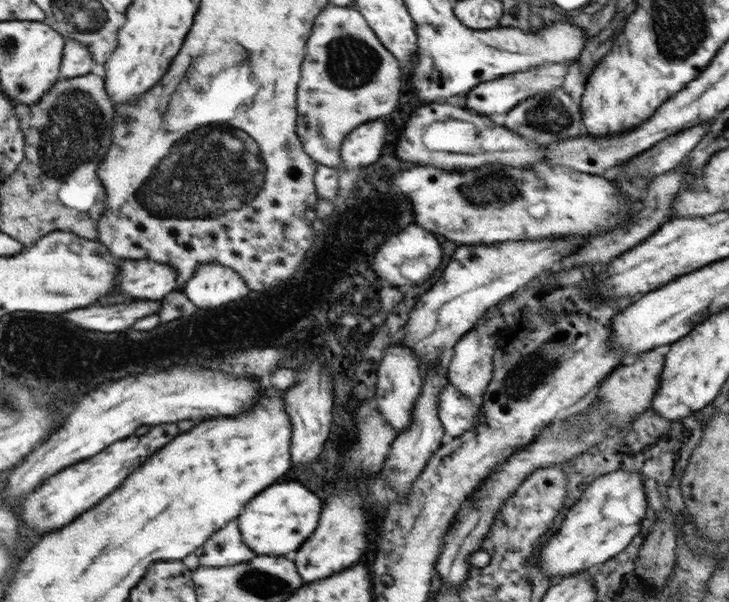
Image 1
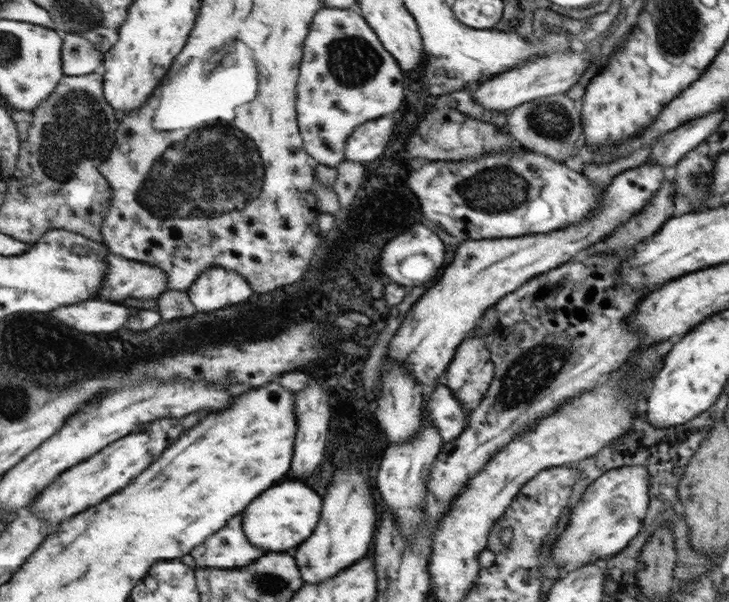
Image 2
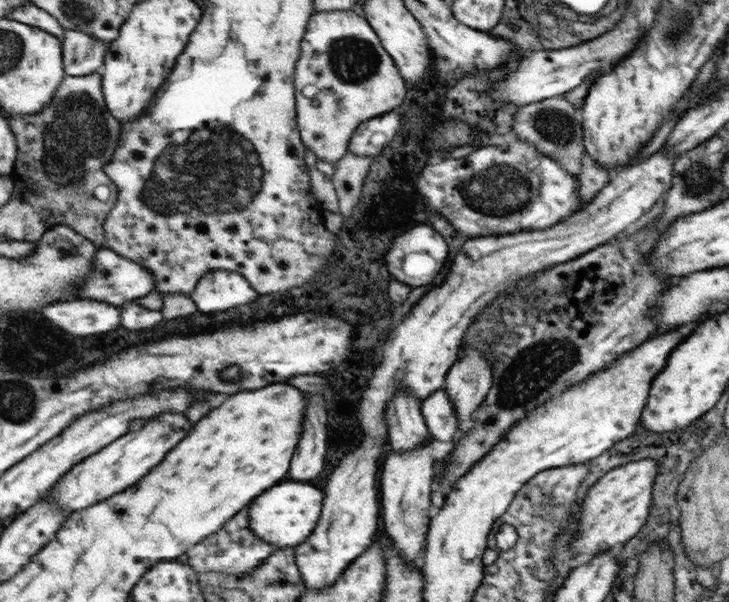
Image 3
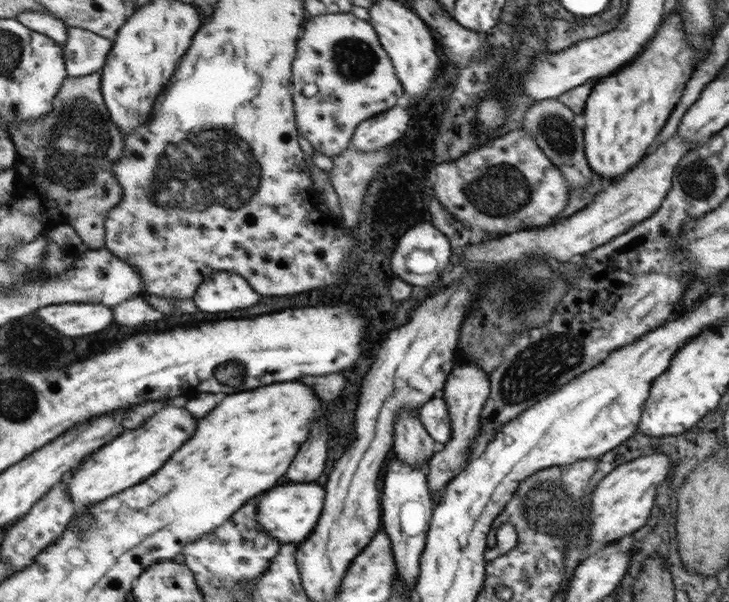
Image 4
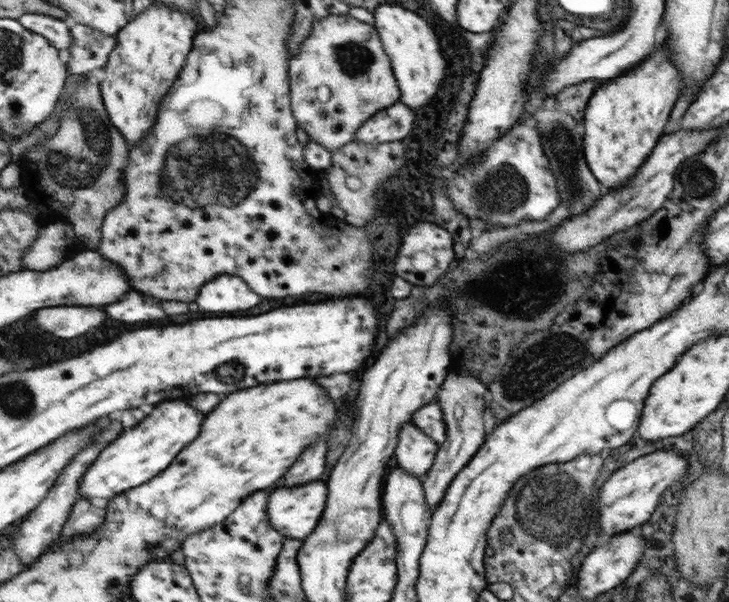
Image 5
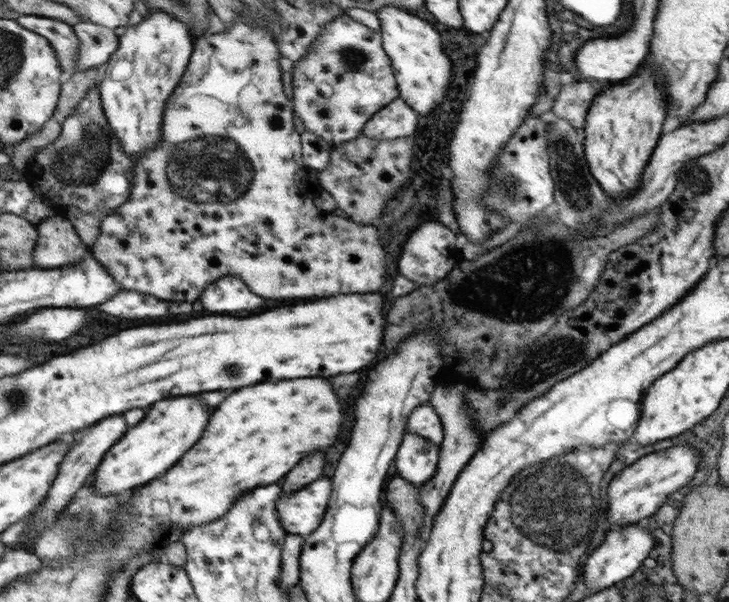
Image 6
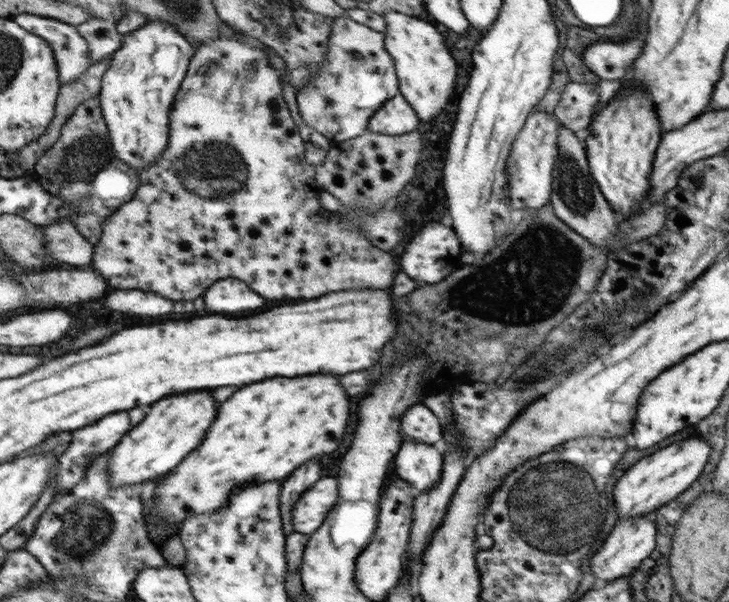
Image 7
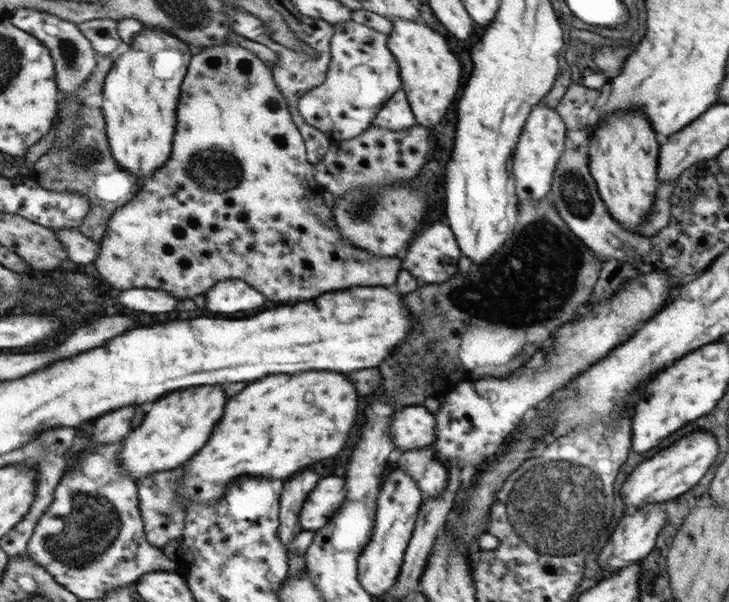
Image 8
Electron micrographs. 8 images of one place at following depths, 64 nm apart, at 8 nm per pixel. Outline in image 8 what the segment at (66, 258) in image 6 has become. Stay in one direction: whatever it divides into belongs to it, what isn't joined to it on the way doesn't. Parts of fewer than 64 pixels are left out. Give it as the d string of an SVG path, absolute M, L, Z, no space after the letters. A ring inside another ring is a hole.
M67 228L67 230L55 230L61 248L67 252L67 258L71 263L89 264L95 263L101 252L101 243L85 236L80 229Z

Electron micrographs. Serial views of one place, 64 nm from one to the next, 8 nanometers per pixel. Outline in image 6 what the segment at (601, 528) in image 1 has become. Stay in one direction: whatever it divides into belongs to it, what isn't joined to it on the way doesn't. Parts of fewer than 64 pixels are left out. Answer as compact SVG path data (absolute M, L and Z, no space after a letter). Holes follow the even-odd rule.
M691 445L673 446L671 450L665 448L661 452L647 454L633 462L631 466L622 468L611 480L607 486L607 519L613 523L616 528L637 523L641 519L648 517L656 512L669 494L685 486L691 476L697 470L701 452L697 447Z

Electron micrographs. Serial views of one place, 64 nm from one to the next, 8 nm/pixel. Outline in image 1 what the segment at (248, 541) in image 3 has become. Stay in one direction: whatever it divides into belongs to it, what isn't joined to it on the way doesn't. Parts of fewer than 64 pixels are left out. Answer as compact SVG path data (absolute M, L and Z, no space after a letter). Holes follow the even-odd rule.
M236 519L213 532L212 536L195 550L195 555L199 565L213 567L242 564L256 556L255 551L249 549L241 538Z

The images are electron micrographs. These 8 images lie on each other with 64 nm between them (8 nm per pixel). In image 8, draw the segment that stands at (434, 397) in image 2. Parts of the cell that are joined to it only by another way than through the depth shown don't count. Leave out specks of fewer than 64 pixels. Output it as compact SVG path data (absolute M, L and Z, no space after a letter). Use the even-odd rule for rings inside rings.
M423 405L397 408L389 421L390 438L394 451L389 453L391 465L399 454L413 448L427 447L435 438L436 418Z

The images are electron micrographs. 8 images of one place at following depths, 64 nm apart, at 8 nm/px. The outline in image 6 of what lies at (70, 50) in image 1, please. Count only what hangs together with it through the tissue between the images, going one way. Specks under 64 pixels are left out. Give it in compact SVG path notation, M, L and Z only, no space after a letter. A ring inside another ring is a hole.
M93 22L75 24L73 28L81 41L79 60L77 60L77 70L79 71L108 63L111 61L113 53L119 49L119 30Z

